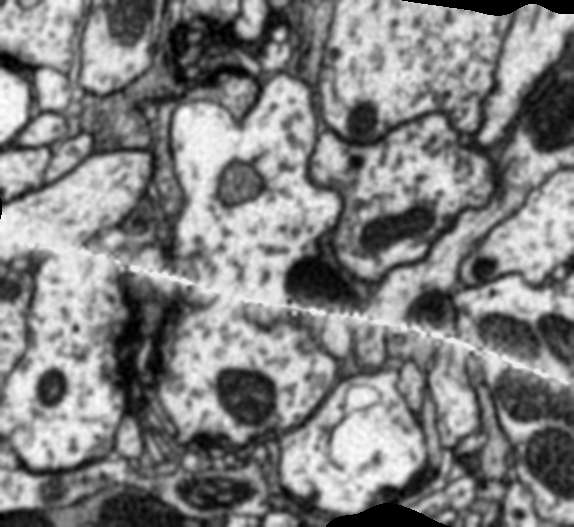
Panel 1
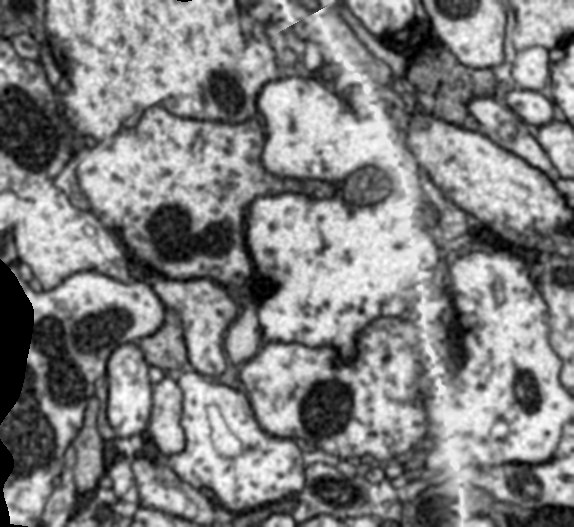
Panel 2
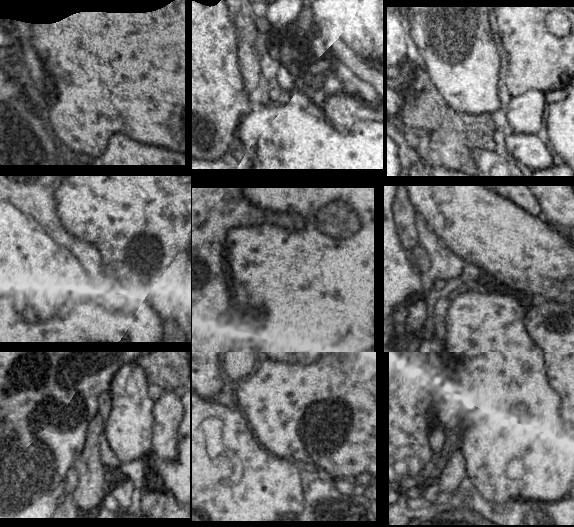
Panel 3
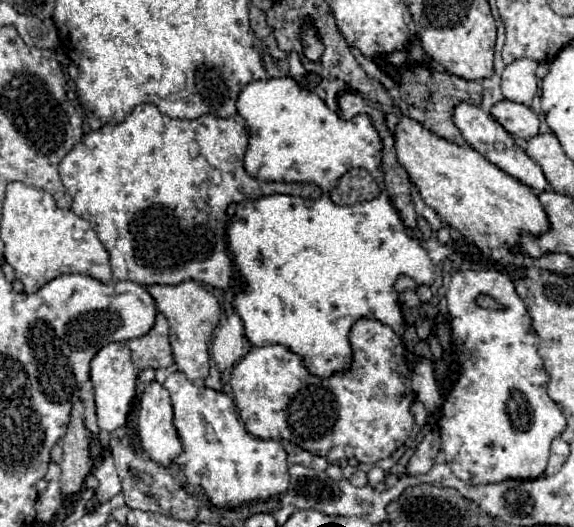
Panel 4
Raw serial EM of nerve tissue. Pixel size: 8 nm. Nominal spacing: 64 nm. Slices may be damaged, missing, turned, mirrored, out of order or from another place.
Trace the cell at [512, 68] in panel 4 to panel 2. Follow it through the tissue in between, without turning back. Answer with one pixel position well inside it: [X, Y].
[531, 67]

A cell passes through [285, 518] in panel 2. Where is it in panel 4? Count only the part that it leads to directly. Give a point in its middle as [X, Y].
[258, 523]

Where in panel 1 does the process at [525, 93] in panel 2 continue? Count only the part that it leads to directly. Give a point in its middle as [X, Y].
[46, 128]

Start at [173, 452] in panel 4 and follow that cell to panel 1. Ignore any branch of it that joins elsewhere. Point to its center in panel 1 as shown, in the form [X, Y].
[412, 382]

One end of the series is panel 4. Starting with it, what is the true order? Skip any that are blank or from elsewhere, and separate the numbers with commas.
4, 2, 3, 1

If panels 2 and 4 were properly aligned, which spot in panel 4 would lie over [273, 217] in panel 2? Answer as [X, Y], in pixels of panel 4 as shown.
[260, 217]

